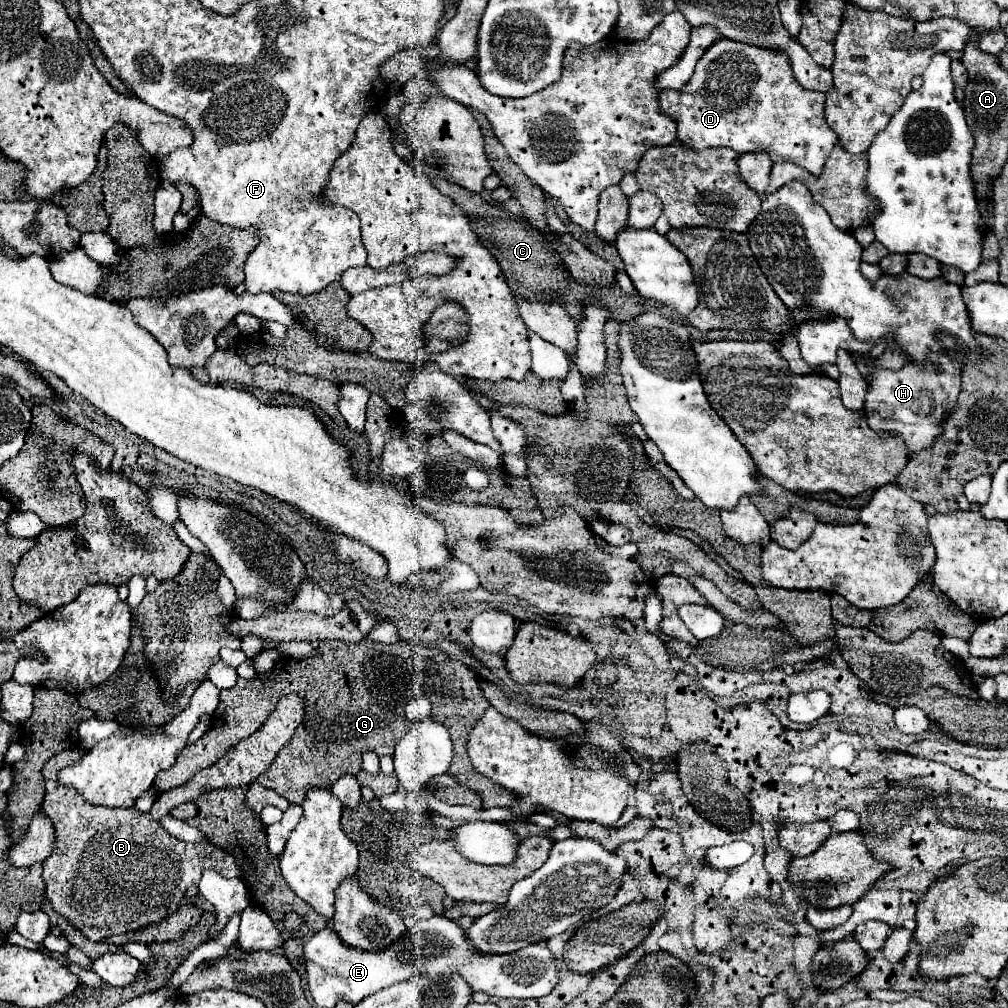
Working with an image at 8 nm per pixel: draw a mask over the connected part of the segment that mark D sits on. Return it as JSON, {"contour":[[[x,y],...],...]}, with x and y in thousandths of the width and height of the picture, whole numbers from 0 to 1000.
{"contour":[[[721,38],[705,44],[691,60],[686,79],[676,89],[660,87],[654,95],[654,101],[656,111],[672,119],[674,141],[686,149],[721,145],[727,147],[731,153],[761,151],[767,161],[785,161],[813,175],[818,159],[822,157],[830,141],[830,133],[818,123],[816,117],[818,93],[795,87],[787,77],[785,63],[779,54]]]}

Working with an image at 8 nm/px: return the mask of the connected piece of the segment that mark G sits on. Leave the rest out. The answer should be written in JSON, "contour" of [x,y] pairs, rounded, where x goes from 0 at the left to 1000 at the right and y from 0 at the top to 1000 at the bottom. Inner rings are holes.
{"contour":[[[320,635],[314,643],[318,645],[318,651],[279,651],[267,667],[255,669],[251,675],[235,675],[231,683],[221,685],[219,698],[209,710],[209,724],[193,738],[186,738],[174,758],[156,768],[152,782],[164,786],[188,776],[197,764],[213,758],[225,742],[233,740],[233,734],[241,734],[251,728],[243,726],[241,718],[257,722],[257,718],[263,718],[265,710],[271,706],[277,692],[297,688],[305,694],[303,712],[293,724],[289,736],[277,744],[269,762],[257,770],[255,776],[275,784],[289,798],[301,798],[307,782],[328,782],[340,768],[354,770],[358,764],[358,750],[362,746],[372,746],[376,752],[390,750],[392,738],[410,718],[402,708],[404,694],[424,692],[430,700],[428,712],[443,720],[449,734],[445,768],[469,784],[479,794],[481,802],[507,800],[513,796],[513,788],[471,766],[463,750],[461,738],[465,726],[487,698],[477,687],[477,677],[459,657],[443,653],[436,643],[424,639],[414,641],[400,635],[392,639],[376,639],[370,635],[354,639]]]}

